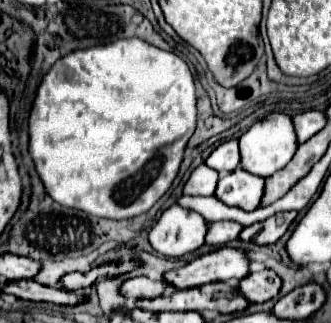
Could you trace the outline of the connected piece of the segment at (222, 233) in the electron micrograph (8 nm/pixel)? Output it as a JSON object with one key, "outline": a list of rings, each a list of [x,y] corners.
{"outline":[[[217,221],[217,223],[211,223],[209,225],[209,231],[207,231],[207,241],[209,245],[225,245],[233,239],[239,237],[243,225],[241,223],[235,223],[235,221]]]}

